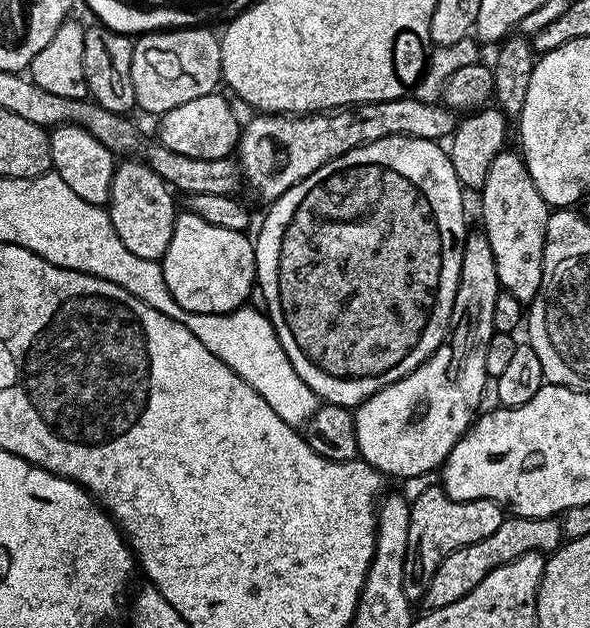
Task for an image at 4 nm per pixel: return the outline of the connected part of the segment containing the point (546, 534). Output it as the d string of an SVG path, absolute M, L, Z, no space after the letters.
M515 515L505 516L504 521L494 531L494 535L486 535L478 543L470 543L442 559L434 571L434 575L428 580L428 586L424 588L422 598L423 608L441 609L450 607L458 599L470 595L474 587L486 577L492 569L502 567L511 561L517 561L527 553L542 553L551 555L560 548L565 540L564 529L560 526L556 517L518 517Z

